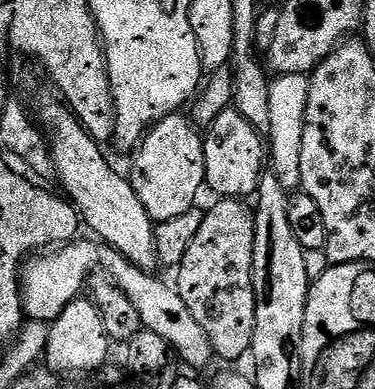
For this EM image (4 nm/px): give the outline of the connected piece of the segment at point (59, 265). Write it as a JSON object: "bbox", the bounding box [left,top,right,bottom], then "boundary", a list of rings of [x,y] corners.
{"bbox":[19,241,215,372],"boundary":[[[81,241],[66,242],[63,246],[50,249],[48,252],[34,253],[25,259],[19,281],[21,308],[26,319],[52,324],[63,312],[63,308],[67,308],[67,304],[74,302],[86,289],[90,275],[100,271],[97,270],[100,266],[105,266],[104,273],[135,304],[142,327],[155,332],[155,336],[163,336],[174,355],[193,369],[190,371],[201,372],[197,370],[205,370],[215,362],[211,340],[207,340],[207,332],[203,332],[203,327],[196,322],[195,316],[191,316],[187,304],[183,304],[183,296],[179,296],[176,288],[170,283],[168,286],[163,279],[156,278],[156,273],[141,270],[135,264],[131,264],[117,250],[100,241]]]}

